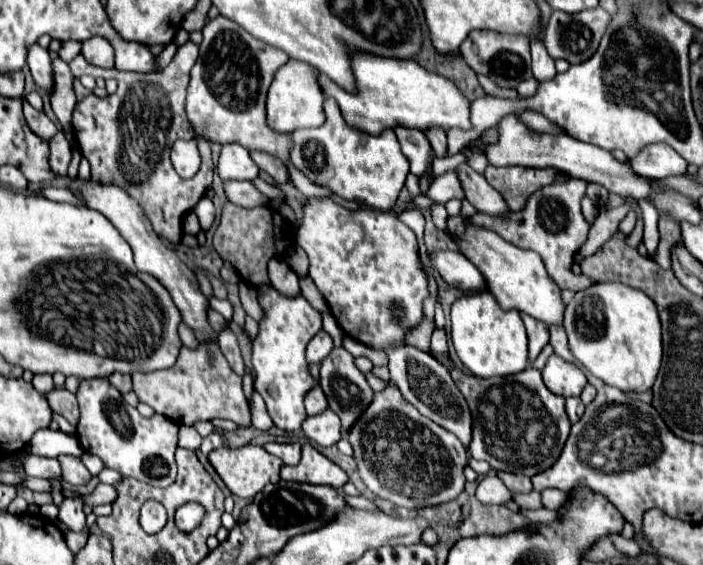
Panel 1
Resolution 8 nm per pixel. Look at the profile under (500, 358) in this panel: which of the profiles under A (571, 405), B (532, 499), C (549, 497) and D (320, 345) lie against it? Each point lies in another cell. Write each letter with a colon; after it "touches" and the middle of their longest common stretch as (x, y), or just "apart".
A: apart
B: apart
C: apart
D: apart

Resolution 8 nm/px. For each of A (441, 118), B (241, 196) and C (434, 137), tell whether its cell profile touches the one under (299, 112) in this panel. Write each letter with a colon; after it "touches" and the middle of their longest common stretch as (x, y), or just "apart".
A: touches (319, 86)
B: apart
C: apart

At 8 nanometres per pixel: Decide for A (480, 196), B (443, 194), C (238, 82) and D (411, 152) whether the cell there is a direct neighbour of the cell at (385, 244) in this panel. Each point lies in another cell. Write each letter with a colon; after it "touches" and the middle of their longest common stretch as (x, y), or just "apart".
A: apart
B: apart
C: touches (319, 196)
D: apart

